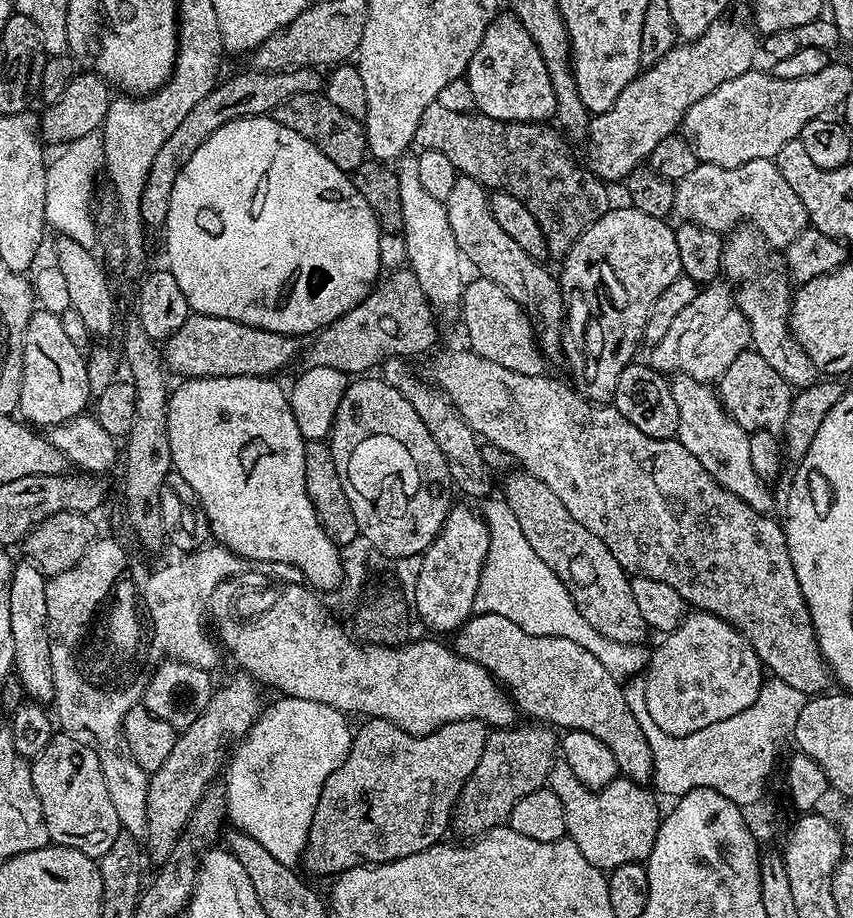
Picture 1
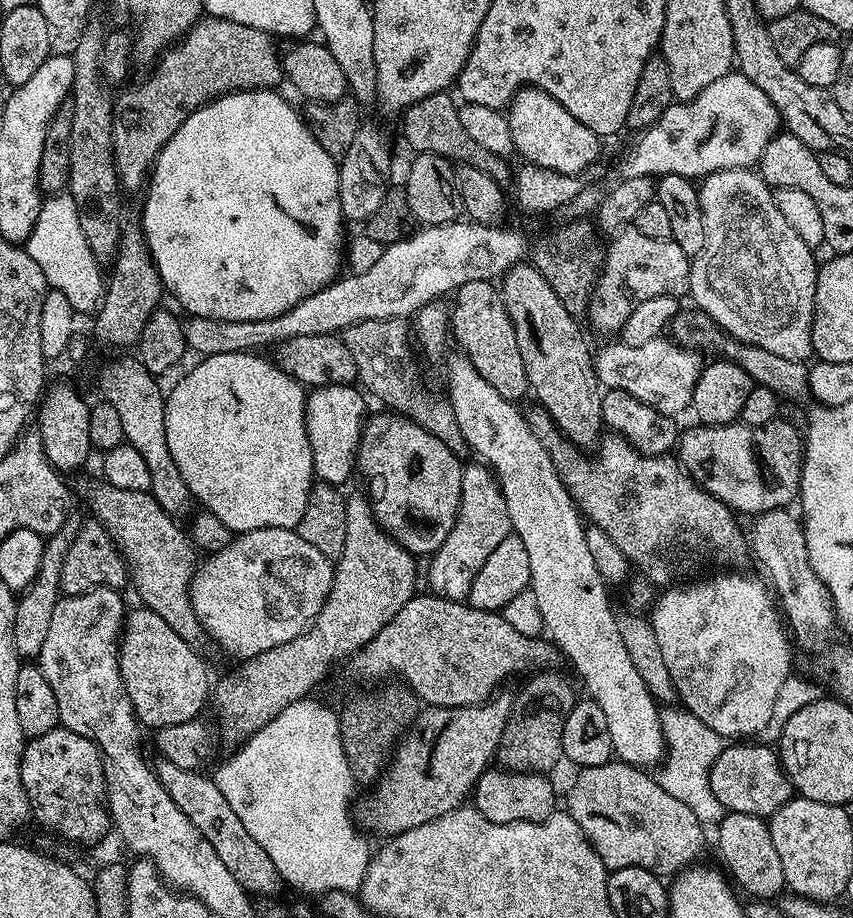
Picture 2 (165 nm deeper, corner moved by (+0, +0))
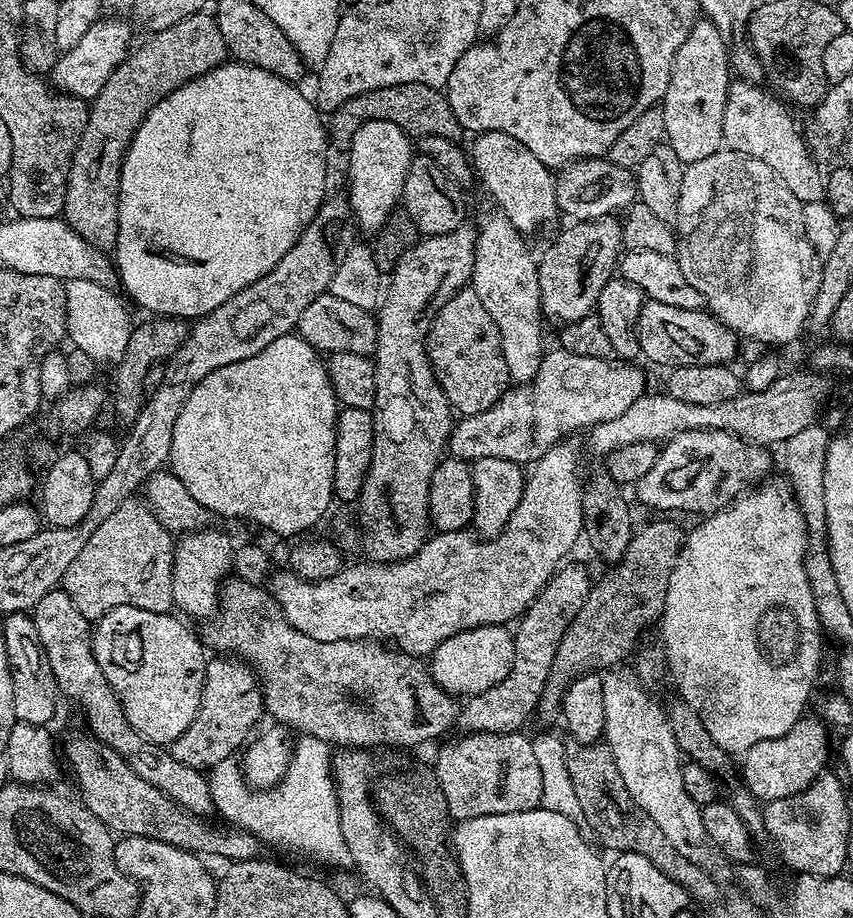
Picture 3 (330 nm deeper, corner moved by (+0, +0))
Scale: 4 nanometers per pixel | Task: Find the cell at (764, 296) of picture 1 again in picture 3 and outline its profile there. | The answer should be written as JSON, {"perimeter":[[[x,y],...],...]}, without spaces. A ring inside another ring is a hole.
{"perimeter":[[[721,150],[710,154],[710,158],[702,158],[698,162],[687,165],[684,169],[682,186],[678,194],[678,214],[674,231],[676,234],[676,261],[678,266],[682,266],[682,274],[686,274],[686,282],[702,294],[707,311],[719,318],[719,320],[731,328],[737,337],[747,340],[757,340],[763,346],[769,344],[788,344],[791,340],[796,340],[800,336],[800,331],[805,330],[809,323],[811,314],[811,304],[814,302],[814,296],[818,291],[822,260],[816,255],[814,246],[806,238],[806,230],[802,226],[802,210],[804,205],[794,194],[787,188],[786,182],[766,166],[766,162],[758,162],[758,158],[743,156],[741,152],[731,150]]]}

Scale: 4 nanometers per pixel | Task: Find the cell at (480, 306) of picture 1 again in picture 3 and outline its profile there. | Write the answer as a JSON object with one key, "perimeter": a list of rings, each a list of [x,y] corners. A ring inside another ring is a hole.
{"perimeter":[[[471,286],[458,290],[458,294],[454,294],[454,298],[450,298],[450,302],[442,306],[442,310],[438,310],[428,331],[428,361],[442,394],[446,394],[448,405],[461,417],[473,416],[494,406],[500,395],[508,391],[510,381],[506,358],[502,358],[498,326],[494,326],[490,314],[486,314],[486,306],[482,306],[482,301]]]}

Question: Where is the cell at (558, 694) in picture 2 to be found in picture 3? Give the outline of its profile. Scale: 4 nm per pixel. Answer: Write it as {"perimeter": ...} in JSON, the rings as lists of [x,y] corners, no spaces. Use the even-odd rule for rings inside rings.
{"perimeter":[[[652,519],[656,520],[641,528],[639,525],[633,531],[630,546],[626,546],[626,554],[622,554],[620,563],[611,565],[607,569],[608,573],[593,583],[586,602],[582,602],[582,610],[578,610],[566,634],[562,634],[562,642],[558,642],[558,654],[554,654],[554,662],[550,666],[550,678],[542,690],[541,713],[559,717],[564,691],[572,680],[577,680],[585,672],[608,670],[619,665],[616,663],[637,647],[636,638],[640,631],[647,624],[655,620],[657,623],[663,617],[666,594],[670,590],[670,574],[680,556],[686,532],[672,521],[675,519]]]}

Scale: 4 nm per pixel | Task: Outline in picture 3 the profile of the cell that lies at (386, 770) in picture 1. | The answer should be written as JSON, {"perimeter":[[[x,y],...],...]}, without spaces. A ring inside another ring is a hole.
{"perimeter":[[[567,564],[557,567],[537,598],[519,617],[516,625],[520,625],[514,628],[514,662],[506,678],[484,693],[469,696],[463,701],[458,712],[458,724],[464,727],[465,733],[519,732],[531,718],[532,711],[535,713],[539,709],[542,690],[550,678],[554,654],[558,654],[558,642],[562,642],[562,634],[566,634],[578,610],[582,610],[582,602],[586,602],[594,583],[593,577],[588,577],[582,565]]]}

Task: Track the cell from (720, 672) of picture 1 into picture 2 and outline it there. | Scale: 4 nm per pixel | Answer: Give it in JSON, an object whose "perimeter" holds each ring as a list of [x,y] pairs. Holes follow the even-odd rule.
{"perimeter":[[[712,576],[685,588],[672,586],[661,591],[664,593],[661,596],[659,593],[650,608],[652,629],[658,637],[679,703],[725,738],[750,738],[754,732],[761,733],[768,725],[770,714],[774,714],[778,690],[782,690],[786,678],[794,672],[785,621],[769,585],[760,580],[752,576]]]}

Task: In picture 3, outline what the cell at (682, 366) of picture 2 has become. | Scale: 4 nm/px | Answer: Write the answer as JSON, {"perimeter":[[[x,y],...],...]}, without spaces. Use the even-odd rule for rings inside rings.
{"perimeter":[[[559,346],[545,351],[542,366],[538,366],[538,374],[528,384],[509,387],[502,393],[498,402],[486,410],[473,416],[463,417],[453,427],[448,438],[447,451],[457,460],[473,461],[478,458],[506,458],[521,466],[531,465],[542,458],[546,450],[561,443],[575,428],[591,429],[593,424],[601,424],[610,418],[618,418],[634,402],[645,395],[644,376],[632,362],[617,362],[609,358],[586,358],[582,354],[570,354]]]}

